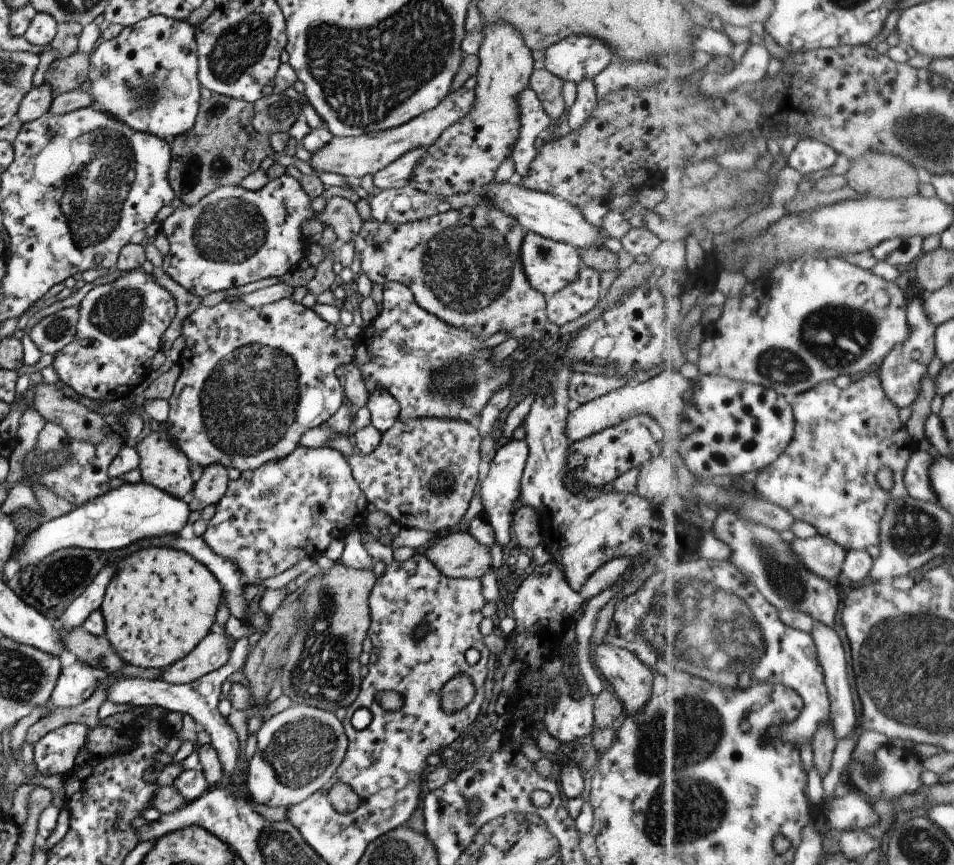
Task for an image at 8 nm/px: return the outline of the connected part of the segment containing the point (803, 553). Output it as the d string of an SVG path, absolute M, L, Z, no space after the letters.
M821 534L808 539L795 538L791 544L807 568L832 581L841 574L845 559L848 558L844 546Z

